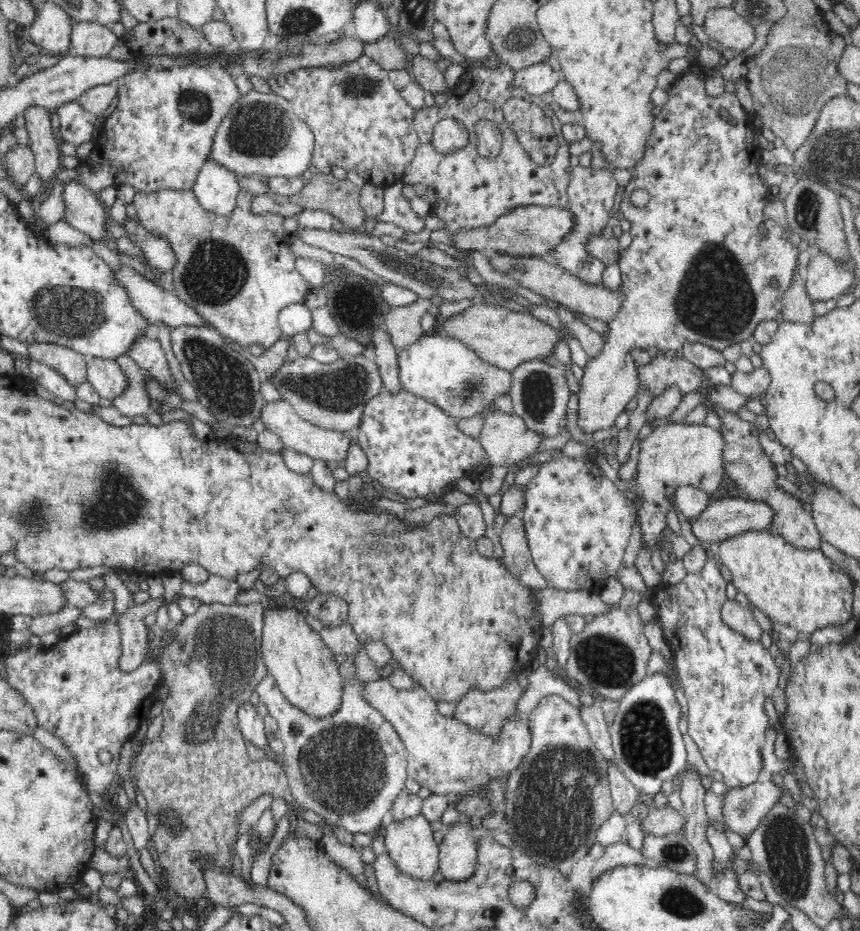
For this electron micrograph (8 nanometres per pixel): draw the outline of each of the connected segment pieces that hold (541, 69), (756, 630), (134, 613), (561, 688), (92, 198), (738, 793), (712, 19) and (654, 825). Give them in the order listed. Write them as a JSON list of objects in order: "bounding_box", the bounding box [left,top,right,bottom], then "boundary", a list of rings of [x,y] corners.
[{"bounding_box":[514,63,562,98],"boundary":[[[536,63],[529,67],[515,71],[514,85],[524,88],[535,98],[541,97],[558,84],[562,72],[556,71],[548,63]]]},{"bounding_box":[721,600,763,639],"boundary":[[[729,600],[723,604],[721,610],[722,621],[726,623],[732,630],[744,635],[746,639],[758,639],[763,630],[754,617],[750,607],[741,606],[736,600]]]},{"bounding_box":[116,595,164,672],"boundary":[[[163,595],[150,598],[142,604],[137,604],[120,615],[116,626],[125,644],[125,653],[121,655],[120,670],[132,672],[142,663],[148,653],[149,628],[144,623],[148,614],[156,613],[164,601]]]},{"bounding_box":[516,659,580,718],"boundary":[[[533,659],[526,671],[529,685],[516,704],[518,715],[522,718],[529,716],[541,700],[549,695],[560,695],[579,710],[580,692],[570,687],[560,674],[552,670],[551,665],[542,665]]]},{"bounding_box":[63,181,106,242],"boundary":[[[68,181],[63,186],[65,220],[77,231],[85,232],[93,240],[102,242],[106,234],[106,208],[99,194],[76,181]]]},{"bounding_box":[722,776,787,842],"boundary":[[[771,776],[765,782],[756,780],[742,788],[727,789],[722,797],[725,824],[747,842],[764,815],[785,793],[787,791],[778,776]]]},{"bounding_box":[702,7,756,53],"boundary":[[[713,7],[707,12],[702,26],[709,38],[714,38],[723,48],[742,53],[756,40],[756,30],[748,20],[738,16],[733,7]]]},{"bounding_box":[641,807,685,836],"boundary":[[[650,807],[646,817],[641,820],[641,830],[654,836],[664,836],[670,833],[679,834],[682,829],[684,832],[683,826],[685,822],[684,813],[678,812],[672,807]]]}]

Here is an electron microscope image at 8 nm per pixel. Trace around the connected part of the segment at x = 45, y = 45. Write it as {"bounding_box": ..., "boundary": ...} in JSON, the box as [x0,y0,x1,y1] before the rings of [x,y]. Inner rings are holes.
{"bounding_box":[27,1,73,58],"boundary":[[[46,1],[38,11],[34,23],[27,26],[30,41],[41,48],[44,54],[56,54],[64,58],[70,51],[73,20],[54,2]]]}

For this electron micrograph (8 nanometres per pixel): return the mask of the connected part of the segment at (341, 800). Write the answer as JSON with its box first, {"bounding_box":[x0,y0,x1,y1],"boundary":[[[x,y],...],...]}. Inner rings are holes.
{"bounding_box":[256,673,408,834],"boundary":[[[267,673],[256,688],[259,702],[264,703],[268,715],[277,721],[276,737],[284,744],[284,753],[278,757],[286,773],[292,796],[305,810],[314,810],[327,820],[327,826],[343,826],[344,830],[354,834],[369,834],[376,826],[389,817],[395,797],[404,790],[408,778],[408,754],[399,734],[389,720],[368,704],[362,696],[362,682],[356,677],[344,682],[342,704],[339,710],[324,719],[312,719],[300,708],[290,704],[281,693],[275,678]]]}

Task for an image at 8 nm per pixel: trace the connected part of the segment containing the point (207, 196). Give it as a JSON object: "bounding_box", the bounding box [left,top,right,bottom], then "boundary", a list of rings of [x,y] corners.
{"bounding_box":[191,156,241,216],"boundary":[[[208,156],[191,190],[196,200],[208,212],[218,216],[231,216],[241,190],[239,177],[237,173],[226,169]]]}

